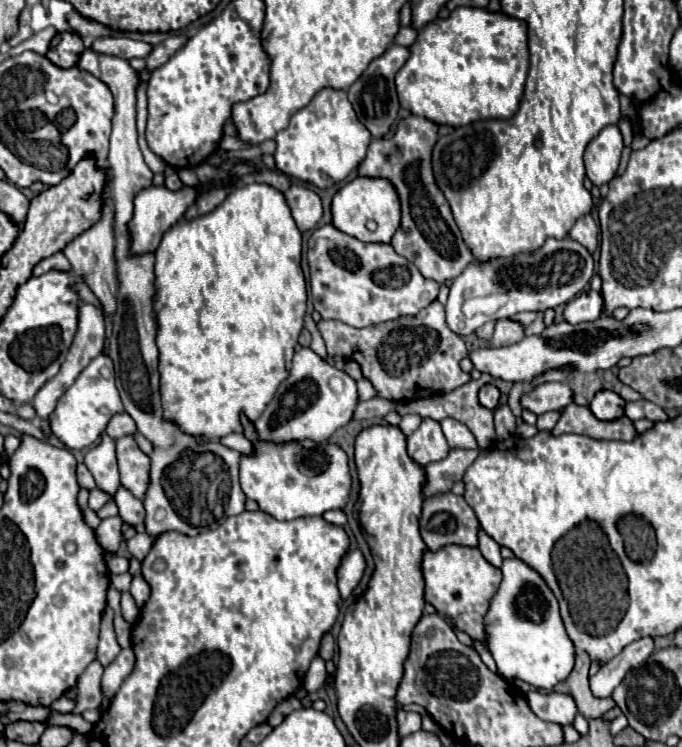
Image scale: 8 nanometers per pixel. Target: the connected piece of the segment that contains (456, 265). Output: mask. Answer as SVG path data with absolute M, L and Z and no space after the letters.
M408 116L388 140L372 140L366 160L360 164L360 176L388 178L402 200L402 224L392 236L394 250L410 260L424 278L444 284L460 276L474 260L466 248L462 234L452 218L452 210L432 176L432 146L438 140L438 126L420 116Z

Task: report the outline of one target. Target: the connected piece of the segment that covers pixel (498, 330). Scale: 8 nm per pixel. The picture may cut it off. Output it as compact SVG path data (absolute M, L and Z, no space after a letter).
M510 318L496 320L492 346L510 346L510 344L520 342L522 338L524 338L524 326L520 322L510 320Z

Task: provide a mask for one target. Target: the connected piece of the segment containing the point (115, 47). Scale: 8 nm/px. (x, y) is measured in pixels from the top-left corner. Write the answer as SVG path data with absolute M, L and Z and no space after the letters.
M106 36L106 38L98 38L92 44L92 50L102 52L102 54L112 54L124 60L130 58L146 58L152 50L150 44L140 42L140 40L132 40L132 38L114 38L114 36Z

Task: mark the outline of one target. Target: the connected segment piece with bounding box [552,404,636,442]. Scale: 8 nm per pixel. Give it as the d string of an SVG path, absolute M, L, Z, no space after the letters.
M568 404L562 410L562 416L556 428L552 428L554 436L566 434L566 432L582 434L594 440L620 440L620 432L624 442L630 442L636 438L634 422L628 416L622 416L612 422L602 422L592 414L588 406L578 406L578 404Z

